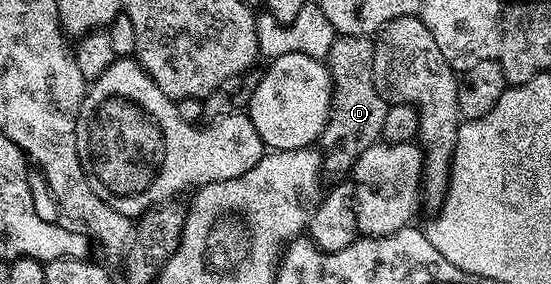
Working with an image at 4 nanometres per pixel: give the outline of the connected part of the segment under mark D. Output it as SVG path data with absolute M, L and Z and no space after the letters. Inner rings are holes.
M338 36L332 42L331 50L327 53L324 63L330 70L330 78L334 81L334 103L330 109L330 117L322 130L320 148L324 153L324 168L327 173L349 173L358 161L358 156L368 150L368 146L382 140L384 130L384 114L388 101L374 84L374 40L368 36Z

